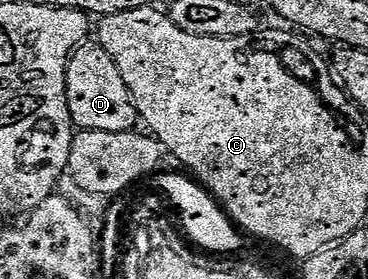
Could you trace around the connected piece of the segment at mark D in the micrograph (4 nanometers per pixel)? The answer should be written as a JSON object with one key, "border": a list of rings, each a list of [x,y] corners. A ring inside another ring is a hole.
{"border":[[[85,41],[72,52],[66,69],[66,101],[70,105],[70,117],[73,124],[81,131],[101,130],[104,133],[122,133],[131,131],[137,126],[136,106],[132,104],[130,89],[126,89],[126,81],[122,81],[122,73],[118,73],[118,65],[114,65],[114,57],[102,49],[98,41]]]}

